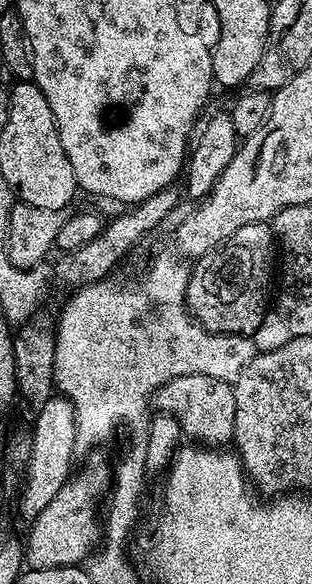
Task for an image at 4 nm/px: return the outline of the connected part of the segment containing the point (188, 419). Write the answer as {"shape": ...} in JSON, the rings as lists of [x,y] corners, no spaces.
{"shape":[[[188,374],[164,382],[152,397],[157,411],[167,412],[182,427],[183,437],[202,446],[226,446],[234,439],[236,422],[236,398],[234,385],[220,382],[220,378],[208,378],[204,374]]]}

